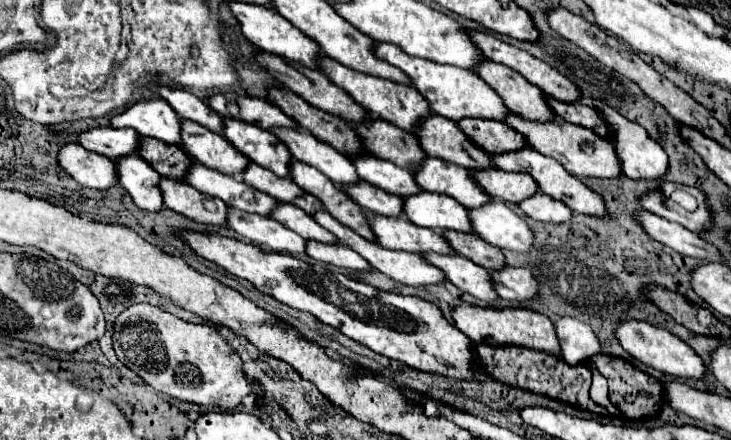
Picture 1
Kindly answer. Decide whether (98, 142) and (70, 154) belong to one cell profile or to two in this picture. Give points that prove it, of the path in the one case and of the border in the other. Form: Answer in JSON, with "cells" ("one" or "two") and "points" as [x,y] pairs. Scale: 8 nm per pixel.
{"cells":"two","points":[[79,144],[98,155],[105,155],[116,163]]}

